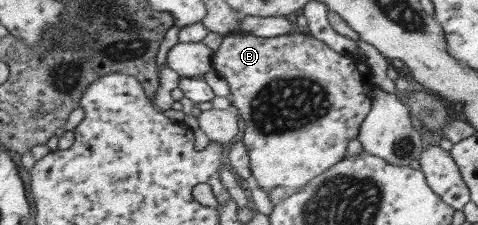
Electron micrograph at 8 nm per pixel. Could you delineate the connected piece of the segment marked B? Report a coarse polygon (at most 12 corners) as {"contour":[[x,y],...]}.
{"contour":[[312,35],[214,53],[267,192],[348,154],[371,68]]}

